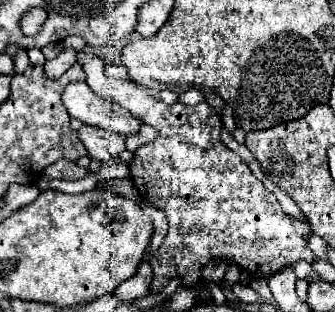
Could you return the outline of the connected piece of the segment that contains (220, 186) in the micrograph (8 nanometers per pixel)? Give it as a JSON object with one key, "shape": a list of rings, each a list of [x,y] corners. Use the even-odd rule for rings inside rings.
{"shape":[[[79,52],[77,64],[83,66],[87,84],[97,94],[123,104],[123,108],[129,108],[147,125],[159,130],[159,136],[135,150],[135,158],[131,160],[131,178],[137,190],[155,208],[163,210],[169,220],[165,242],[149,260],[153,268],[153,292],[161,292],[163,282],[173,276],[181,276],[185,286],[195,286],[201,280],[201,268],[217,260],[237,264],[253,278],[271,276],[299,260],[315,260],[305,242],[311,228],[289,218],[275,194],[255,178],[247,162],[221,142],[221,116],[217,110],[207,102],[197,106],[180,102],[167,106],[161,100],[153,100],[147,88],[111,78],[105,72],[105,62],[93,52]]]}

